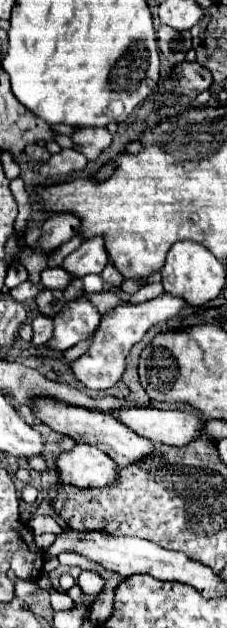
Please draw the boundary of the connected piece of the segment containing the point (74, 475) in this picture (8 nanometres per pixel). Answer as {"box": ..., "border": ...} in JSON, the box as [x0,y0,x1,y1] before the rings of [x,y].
{"box":[56,445,116,487],"border":[[[74,445],[56,459],[56,473],[62,483],[76,487],[110,485],[116,477],[116,463],[102,451],[90,445]]]}

